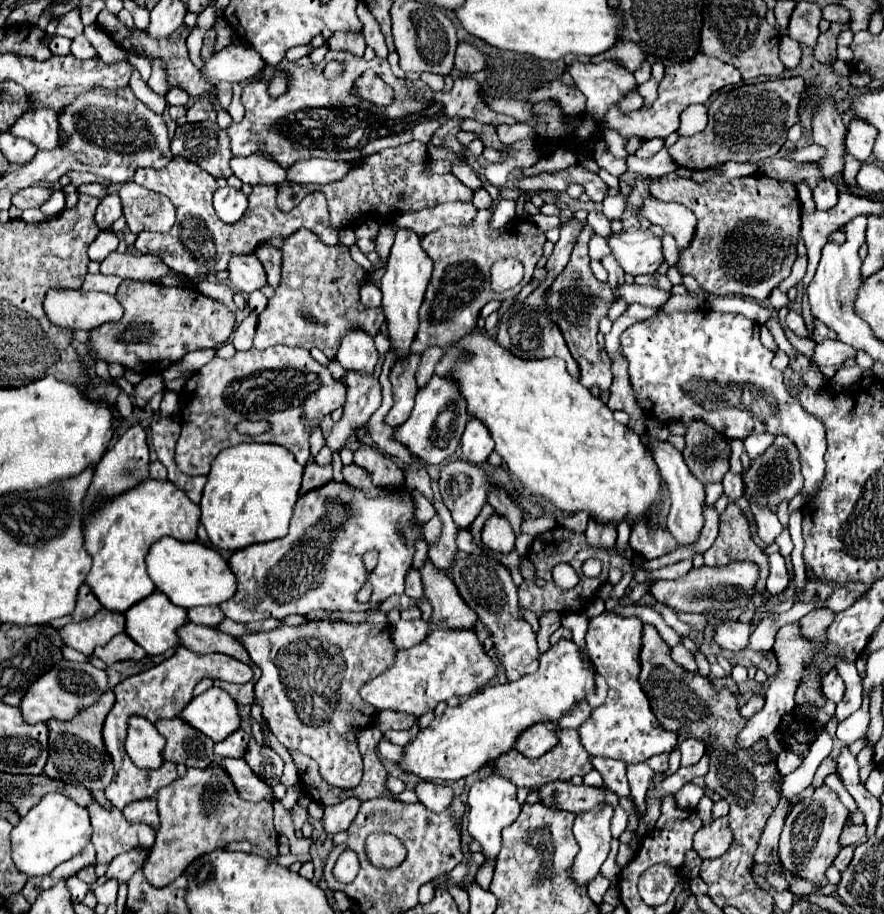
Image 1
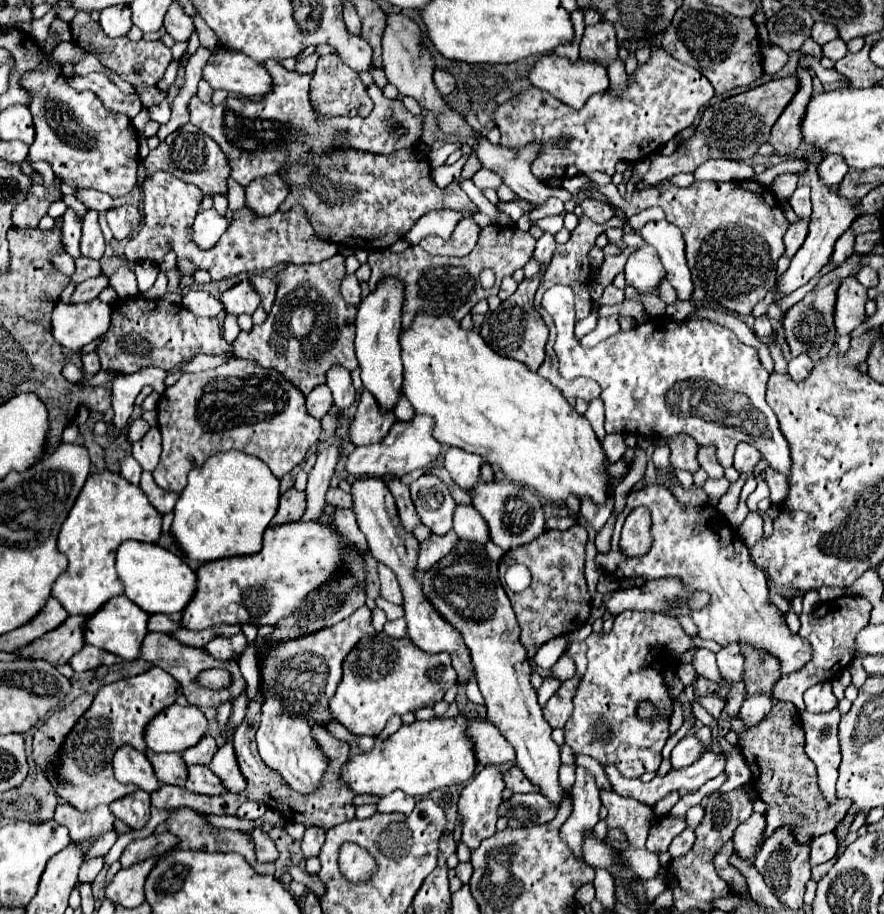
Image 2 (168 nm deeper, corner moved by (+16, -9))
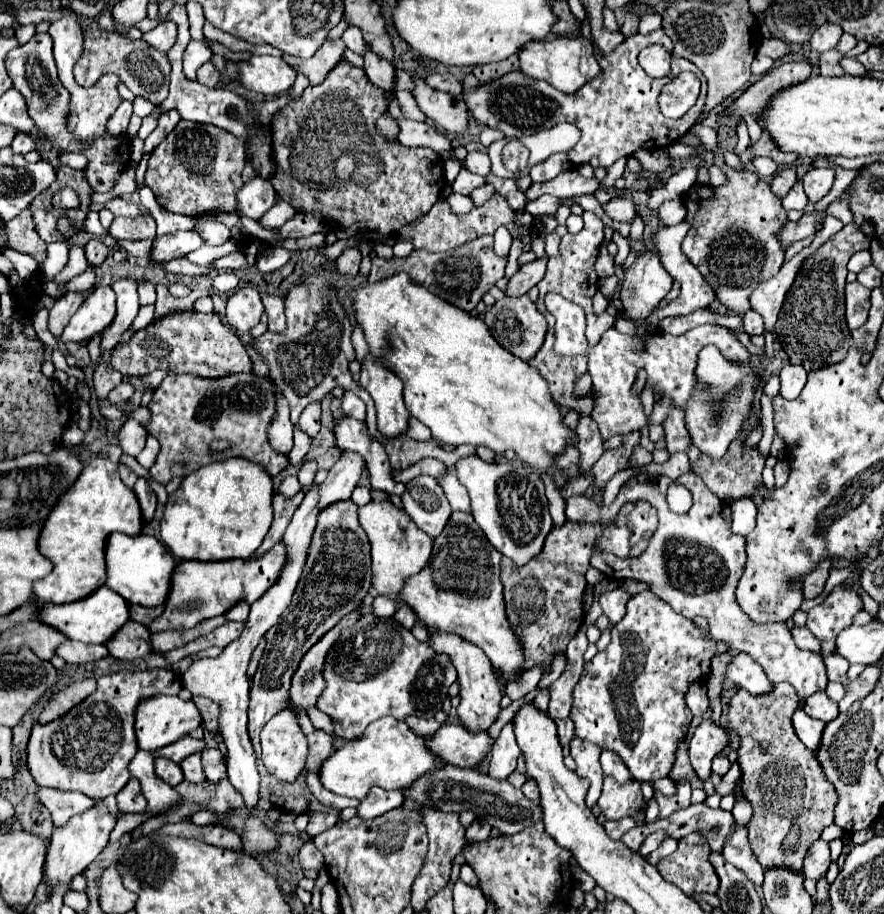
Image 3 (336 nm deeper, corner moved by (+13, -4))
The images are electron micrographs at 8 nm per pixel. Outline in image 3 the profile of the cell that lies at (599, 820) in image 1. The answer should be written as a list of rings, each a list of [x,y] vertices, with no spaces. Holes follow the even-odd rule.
[[[573,736],[573,740],[569,742],[569,750],[571,756],[575,758],[575,774],[579,774],[581,778],[585,778],[589,782],[589,790],[587,790],[587,806],[591,808],[593,804],[597,804],[599,794],[601,794],[601,784],[603,784],[603,770],[599,764],[599,746],[591,746],[589,742],[583,742],[579,738]]]

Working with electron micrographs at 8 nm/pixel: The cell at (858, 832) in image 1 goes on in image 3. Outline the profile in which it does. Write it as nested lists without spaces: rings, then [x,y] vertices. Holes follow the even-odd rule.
[[[817,840],[815,846],[811,846],[811,850],[807,852],[805,856],[805,878],[811,878],[811,880],[819,880],[827,874],[829,870],[829,846],[823,842],[823,840]]]

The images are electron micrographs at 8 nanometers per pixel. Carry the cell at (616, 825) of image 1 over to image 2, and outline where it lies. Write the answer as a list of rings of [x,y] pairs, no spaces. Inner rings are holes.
[[[602,791],[602,805],[608,807],[606,817],[608,829],[622,829],[630,841],[630,847],[622,851],[622,859],[640,879],[654,879],[660,871],[658,857],[652,853],[650,859],[642,859],[642,855],[648,853],[644,843],[646,843],[648,827],[652,827],[654,821],[652,807],[636,799],[620,797],[610,791]]]

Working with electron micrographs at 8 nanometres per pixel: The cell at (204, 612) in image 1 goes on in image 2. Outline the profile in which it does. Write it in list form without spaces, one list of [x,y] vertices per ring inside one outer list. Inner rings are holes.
[[[172,613],[172,615],[150,615],[150,625],[152,629],[180,629],[180,619],[182,613]]]

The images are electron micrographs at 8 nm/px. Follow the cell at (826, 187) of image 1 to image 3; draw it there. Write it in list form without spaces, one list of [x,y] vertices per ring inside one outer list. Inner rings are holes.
[[[797,182],[789,192],[787,196],[781,198],[781,204],[785,210],[803,210],[807,206],[807,196],[803,192],[803,184]]]

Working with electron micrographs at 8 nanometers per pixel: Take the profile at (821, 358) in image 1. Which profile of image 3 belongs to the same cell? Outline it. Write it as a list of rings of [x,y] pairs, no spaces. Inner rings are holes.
[[[787,364],[779,372],[779,380],[781,380],[781,396],[787,400],[795,400],[807,382],[807,372],[803,366]]]

